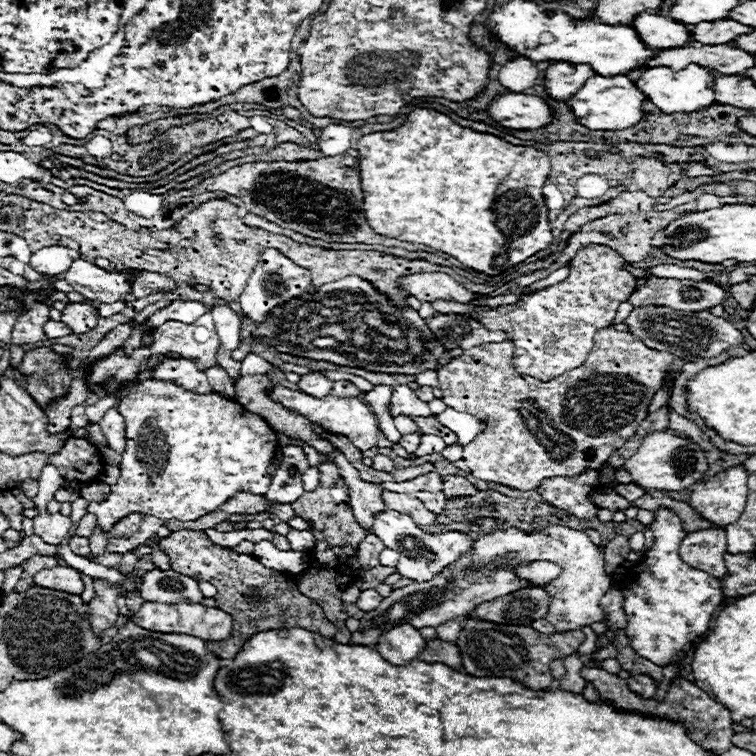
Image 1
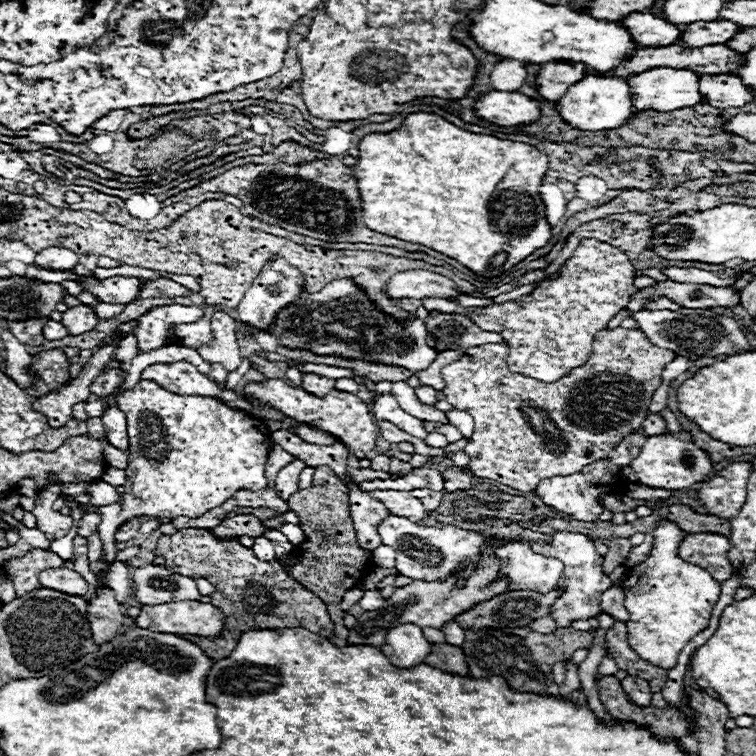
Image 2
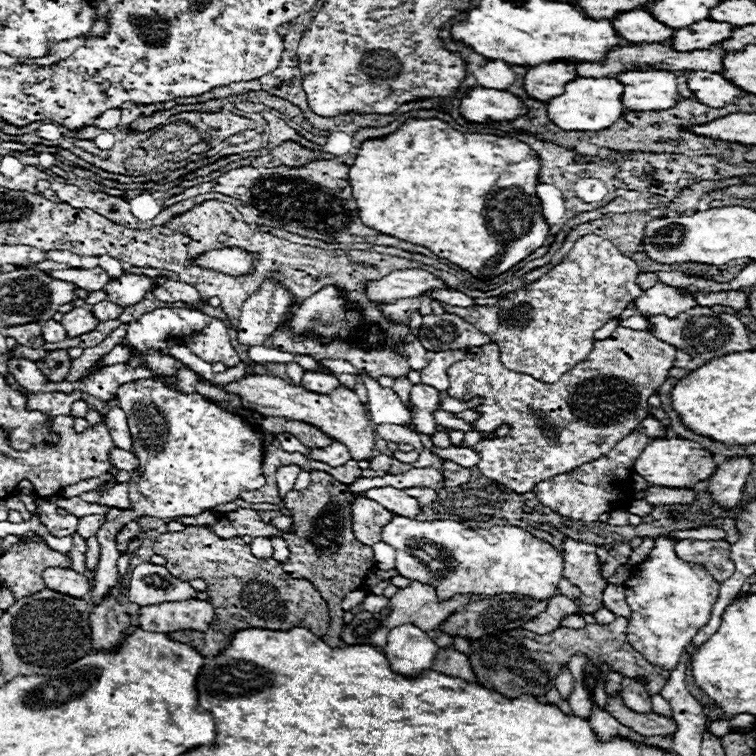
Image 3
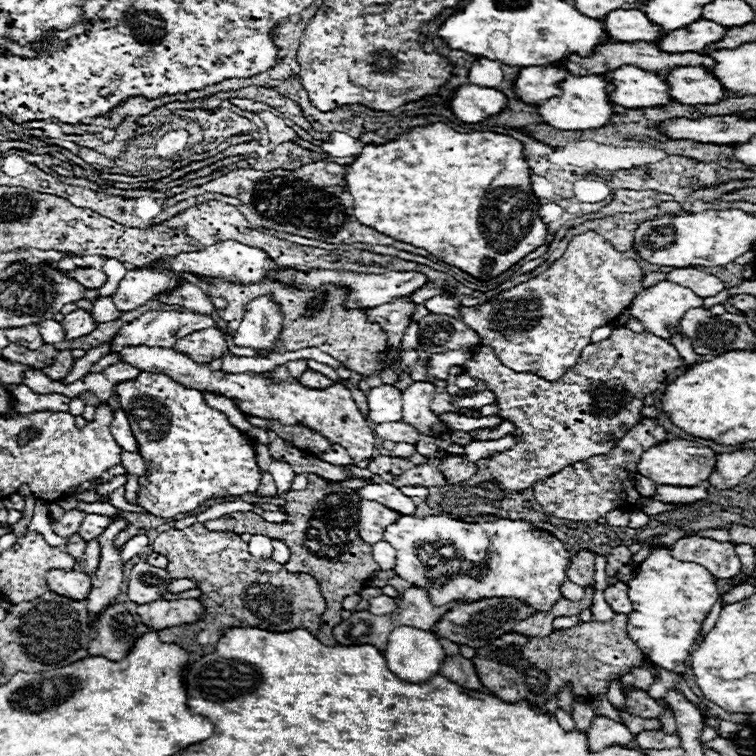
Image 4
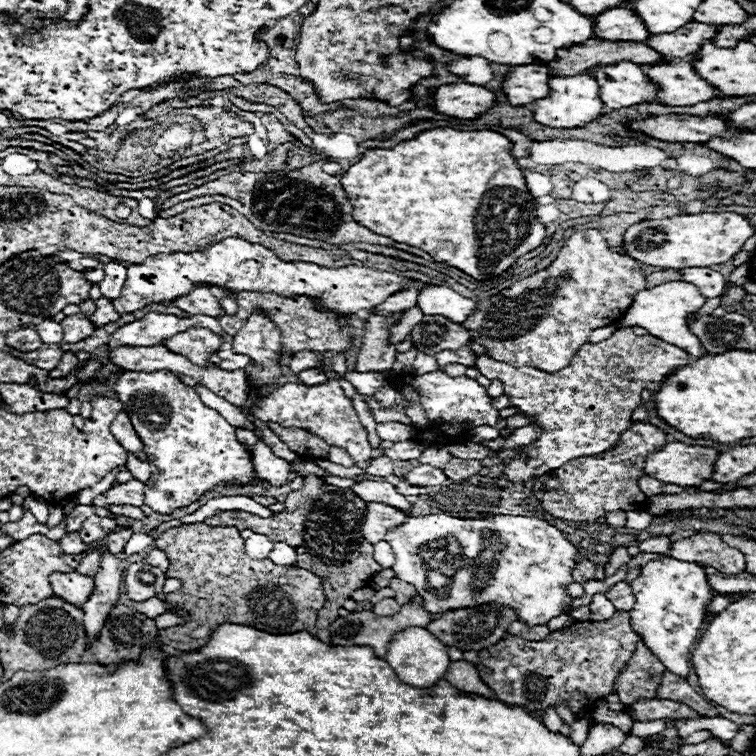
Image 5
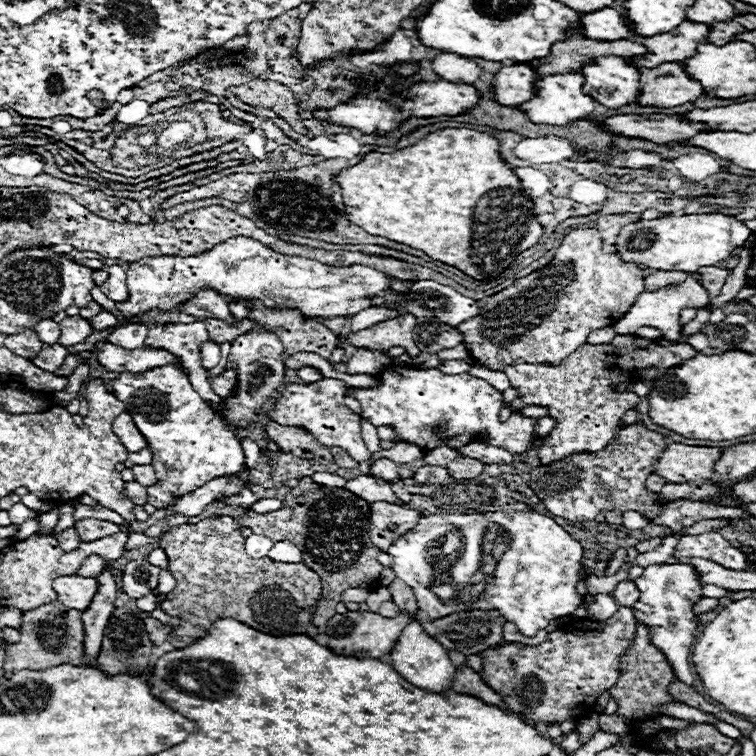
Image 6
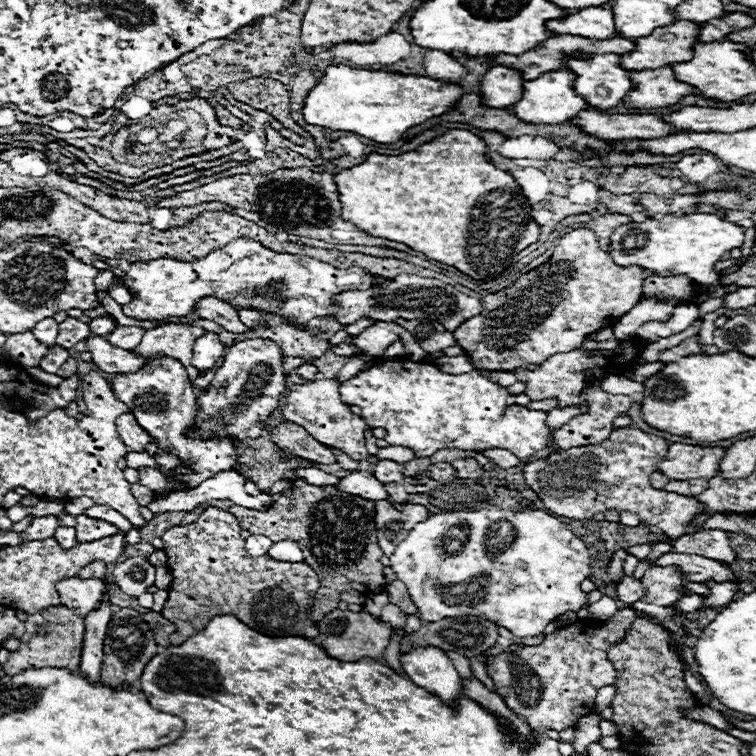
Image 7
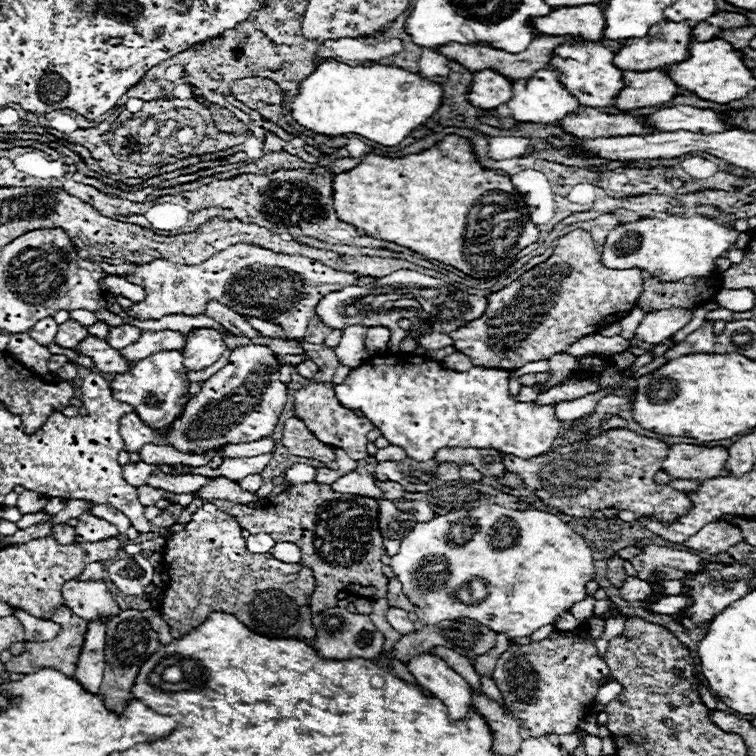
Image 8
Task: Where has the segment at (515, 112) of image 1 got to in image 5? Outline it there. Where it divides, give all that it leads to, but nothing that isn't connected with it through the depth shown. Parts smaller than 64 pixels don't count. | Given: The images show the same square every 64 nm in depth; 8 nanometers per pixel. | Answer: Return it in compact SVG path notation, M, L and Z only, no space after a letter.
M442 84L434 92L434 108L440 114L472 120L494 104L494 94L476 84Z

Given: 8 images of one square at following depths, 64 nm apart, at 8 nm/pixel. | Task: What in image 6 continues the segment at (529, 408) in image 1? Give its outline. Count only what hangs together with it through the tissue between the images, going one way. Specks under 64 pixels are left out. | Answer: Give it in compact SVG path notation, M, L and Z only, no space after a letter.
M616 336L608 344L584 344L580 350L572 352L558 366L552 364L518 364L504 366L502 372L508 374L510 384L520 390L520 398L526 406L548 406L550 416L558 418L558 426L542 440L538 446L540 464L550 464L562 456L574 454L578 450L596 452L604 448L616 432L622 428L618 422L626 410L638 404L636 394L620 394L610 388L610 384L632 382L636 370L656 366L660 370L672 368L682 360L698 354L692 346L658 346L656 340L646 340L638 336Z

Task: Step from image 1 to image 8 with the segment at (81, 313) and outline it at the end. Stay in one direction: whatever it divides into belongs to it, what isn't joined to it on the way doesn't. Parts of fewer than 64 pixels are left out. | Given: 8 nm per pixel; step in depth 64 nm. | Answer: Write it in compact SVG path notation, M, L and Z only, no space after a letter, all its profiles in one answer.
M66 320L64 324L58 326L58 334L54 338L54 344L62 346L62 348L74 348L86 336L88 336L88 330L84 326L80 326L74 320Z

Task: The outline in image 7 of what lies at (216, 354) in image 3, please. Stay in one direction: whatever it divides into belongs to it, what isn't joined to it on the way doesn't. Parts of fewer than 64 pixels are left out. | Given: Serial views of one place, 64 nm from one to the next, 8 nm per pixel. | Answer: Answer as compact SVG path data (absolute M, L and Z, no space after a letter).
M164 324L152 330L144 332L144 338L140 344L132 350L140 356L154 356L154 354L172 354L174 358L180 358L184 362L184 368L188 370L190 378L196 380L198 370L190 366L192 358L192 342L204 334L204 328L198 324L184 326L184 324Z

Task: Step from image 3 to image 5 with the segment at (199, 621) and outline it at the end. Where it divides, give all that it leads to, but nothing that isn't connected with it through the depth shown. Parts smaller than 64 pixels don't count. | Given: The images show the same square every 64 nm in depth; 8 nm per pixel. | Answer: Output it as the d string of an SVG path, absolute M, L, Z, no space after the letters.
M148 598L148 600L144 600L144 602L136 602L136 612L140 612L140 614L146 614L148 618L156 618L158 614L164 614L164 612L168 612L168 608L166 608L166 604L160 600L160 598Z

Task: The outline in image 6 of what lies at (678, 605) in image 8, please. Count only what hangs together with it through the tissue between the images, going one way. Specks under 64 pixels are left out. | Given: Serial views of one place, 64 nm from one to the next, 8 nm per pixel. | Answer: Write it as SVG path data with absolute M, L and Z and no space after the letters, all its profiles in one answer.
M700 598L698 602L694 602L694 608L692 608L692 610L694 610L696 614L702 614L702 612L710 612L710 610L714 610L714 608L718 606L718 602L720 602L718 598L704 598L704 600Z

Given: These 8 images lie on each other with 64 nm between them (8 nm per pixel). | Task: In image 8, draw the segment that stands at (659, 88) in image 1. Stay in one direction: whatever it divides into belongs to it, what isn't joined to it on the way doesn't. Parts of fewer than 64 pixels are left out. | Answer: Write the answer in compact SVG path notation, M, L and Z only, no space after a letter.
M580 42L580 44L564 44L558 46L554 52L558 56L552 56L552 62L548 68L560 74L560 82L564 88L582 104L592 108L604 108L612 104L612 98L618 94L618 90L624 88L622 84L622 72L616 70L612 62L612 50L608 50L602 42Z

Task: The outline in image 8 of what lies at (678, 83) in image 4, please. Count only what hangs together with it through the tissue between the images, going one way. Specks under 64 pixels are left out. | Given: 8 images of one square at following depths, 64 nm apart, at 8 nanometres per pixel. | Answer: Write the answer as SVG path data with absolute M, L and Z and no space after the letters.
M648 70L644 74L622 72L624 88L614 98L614 106L620 110L660 106L678 94L676 84L660 70Z

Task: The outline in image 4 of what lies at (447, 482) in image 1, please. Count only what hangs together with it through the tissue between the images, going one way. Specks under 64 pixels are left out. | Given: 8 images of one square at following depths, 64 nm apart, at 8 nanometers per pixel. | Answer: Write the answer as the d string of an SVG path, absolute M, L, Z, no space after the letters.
M448 456L442 464L440 464L440 472L444 474L444 478L448 480L448 484L458 484L468 480L470 476L474 476L478 472L478 466L474 462L466 462L464 458L458 456Z

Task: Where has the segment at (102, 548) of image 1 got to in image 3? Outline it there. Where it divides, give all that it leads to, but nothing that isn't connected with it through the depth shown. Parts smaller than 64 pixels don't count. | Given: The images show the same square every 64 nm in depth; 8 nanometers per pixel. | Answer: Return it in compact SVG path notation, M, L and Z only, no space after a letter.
M88 538L86 540L88 544L88 550L86 550L86 568L88 570L96 570L96 566L98 566L98 558L100 558L100 544L98 544L98 540L96 538Z

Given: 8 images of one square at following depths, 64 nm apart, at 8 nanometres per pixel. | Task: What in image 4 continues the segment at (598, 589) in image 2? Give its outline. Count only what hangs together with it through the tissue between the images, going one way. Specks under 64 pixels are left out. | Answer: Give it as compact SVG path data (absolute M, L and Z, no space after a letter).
M580 552L572 558L572 566L568 568L568 580L580 586L594 586L594 554Z

